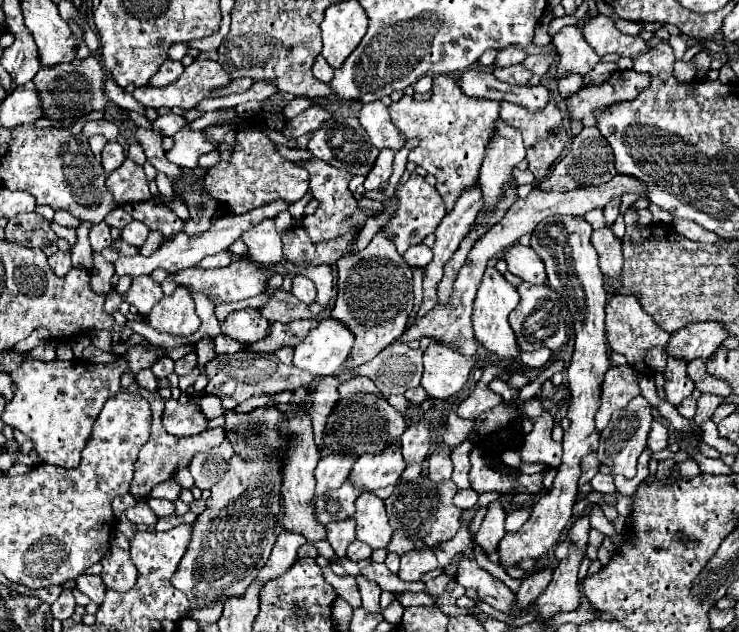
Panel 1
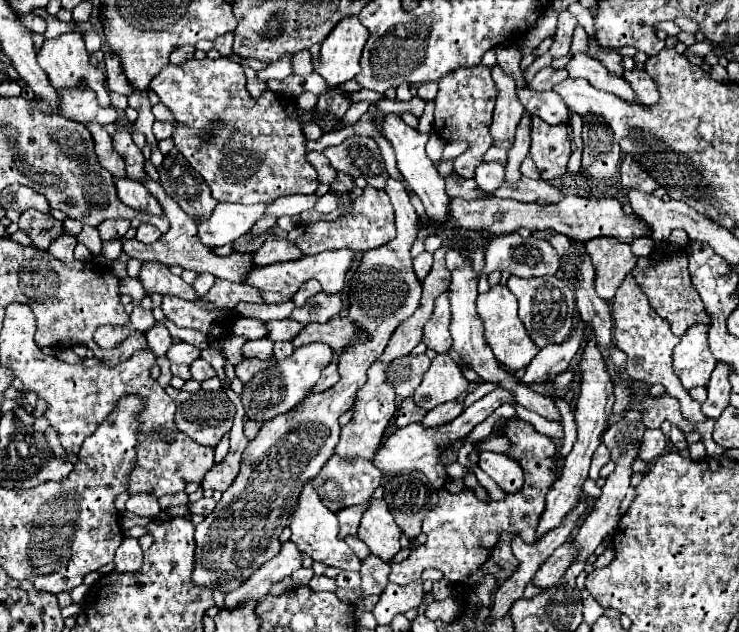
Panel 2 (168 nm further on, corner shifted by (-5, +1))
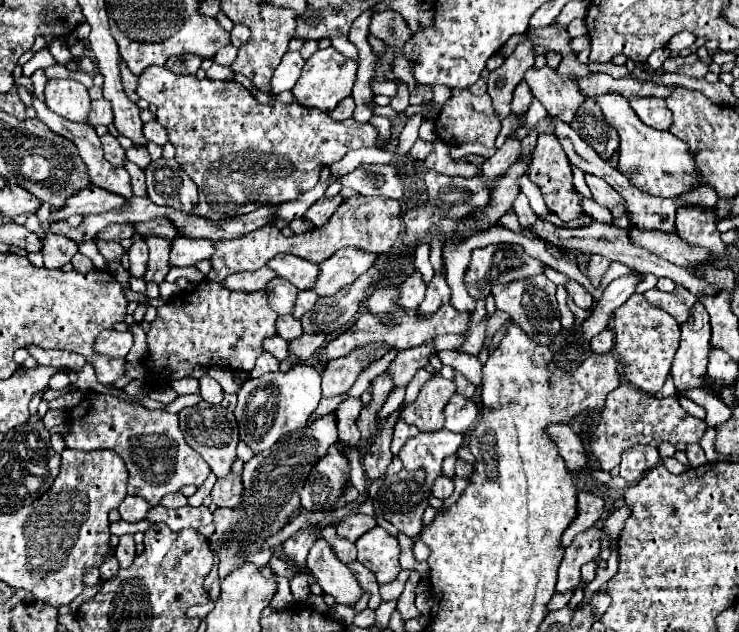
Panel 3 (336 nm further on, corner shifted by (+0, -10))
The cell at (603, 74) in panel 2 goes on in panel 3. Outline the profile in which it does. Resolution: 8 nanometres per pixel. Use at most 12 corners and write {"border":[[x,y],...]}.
{"border":[[624,96],[594,98],[620,136],[618,170],[650,196],[690,192],[686,142],[648,128]]}

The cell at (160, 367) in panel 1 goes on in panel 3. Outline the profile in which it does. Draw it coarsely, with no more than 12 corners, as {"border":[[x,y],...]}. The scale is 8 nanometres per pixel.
{"border":[[192,376],[172,380],[176,394],[198,394],[198,380]]}

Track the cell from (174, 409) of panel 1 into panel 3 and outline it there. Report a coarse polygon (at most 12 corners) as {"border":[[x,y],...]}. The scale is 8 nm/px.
{"border":[[220,404],[178,412],[186,444],[222,478],[236,458],[238,424]]}

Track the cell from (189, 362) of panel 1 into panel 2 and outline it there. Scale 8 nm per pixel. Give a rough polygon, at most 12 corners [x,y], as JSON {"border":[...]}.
{"border":[[207,361],[191,363],[195,381],[215,377],[215,369]]}

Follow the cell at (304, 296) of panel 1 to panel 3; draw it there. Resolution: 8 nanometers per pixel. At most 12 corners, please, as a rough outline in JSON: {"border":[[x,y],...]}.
{"border":[[302,290],[292,316],[302,318],[318,300],[316,292]]}

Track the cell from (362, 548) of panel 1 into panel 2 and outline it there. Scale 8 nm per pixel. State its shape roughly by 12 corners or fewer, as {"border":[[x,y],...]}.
{"border":[[345,537],[345,543],[359,559],[369,555],[369,547],[359,537]]}

